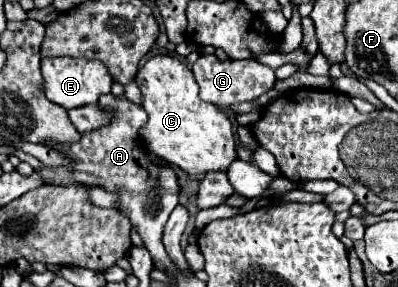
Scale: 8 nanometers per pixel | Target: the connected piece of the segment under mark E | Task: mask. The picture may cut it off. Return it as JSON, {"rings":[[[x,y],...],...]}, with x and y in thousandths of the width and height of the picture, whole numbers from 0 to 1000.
{"rings":[[[108,199],[103,261],[108,261],[113,338],[158,380],[188,380],[239,359],[254,331],[274,324],[284,296],[279,261],[254,213],[209,206],[209,199]]]}

